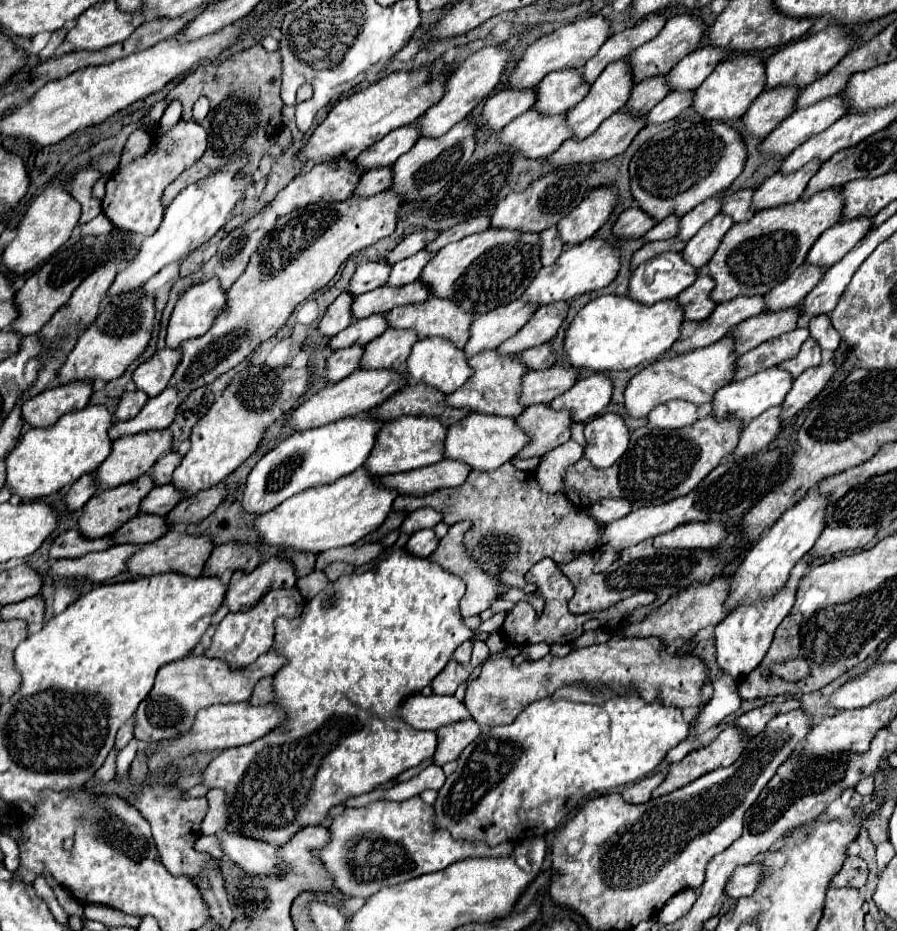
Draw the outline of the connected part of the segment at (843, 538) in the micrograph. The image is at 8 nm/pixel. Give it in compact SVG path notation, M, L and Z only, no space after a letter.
M875 524L861 528L825 528L817 538L817 544L811 548L811 554L815 558L831 558L849 550L861 550L875 536L875 530Z

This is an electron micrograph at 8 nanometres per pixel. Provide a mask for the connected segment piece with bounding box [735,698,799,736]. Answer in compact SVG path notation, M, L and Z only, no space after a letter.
M789 698L789 700L785 700L785 702L769 702L769 704L761 706L761 708L755 708L755 710L751 710L751 712L745 712L743 716L739 716L739 718L735 720L735 724L737 724L739 728L743 728L749 736L755 736L755 734L759 734L759 732L769 724L769 720L771 720L773 716L777 716L777 714L781 714L781 712L787 712L787 710L791 710L791 708L799 708L799 700Z

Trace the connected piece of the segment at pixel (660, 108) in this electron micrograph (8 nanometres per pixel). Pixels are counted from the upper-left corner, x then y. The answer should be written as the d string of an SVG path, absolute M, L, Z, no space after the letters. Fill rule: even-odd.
M671 92L661 100L647 116L645 124L663 124L675 116L679 116L685 108L689 108L693 102L693 92Z

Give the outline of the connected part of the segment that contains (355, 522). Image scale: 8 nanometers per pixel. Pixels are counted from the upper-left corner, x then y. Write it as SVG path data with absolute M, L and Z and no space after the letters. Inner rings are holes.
M357 468L353 474L343 476L335 484L299 492L285 500L285 504L273 508L273 512L255 516L253 528L257 530L259 540L267 546L321 554L331 548L351 546L363 536L375 532L391 512L395 496L397 492L379 488L377 478L373 478L365 468Z

